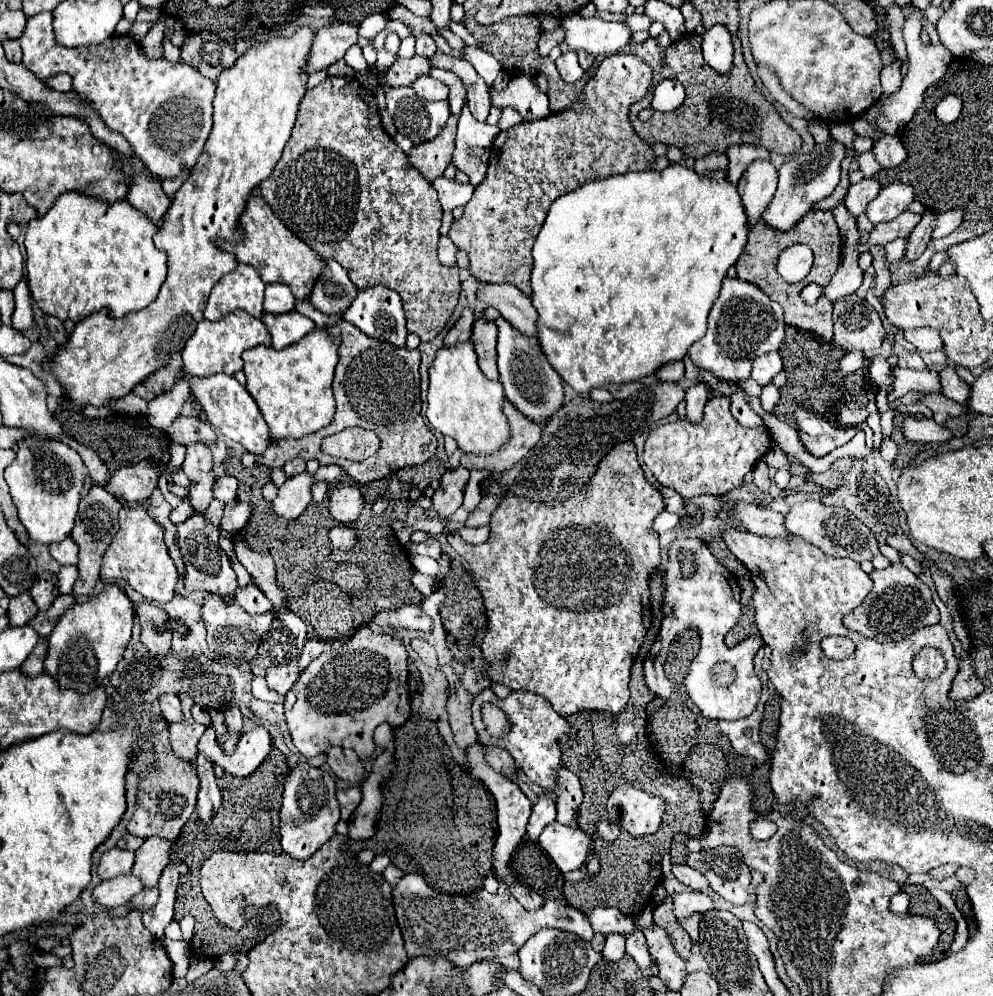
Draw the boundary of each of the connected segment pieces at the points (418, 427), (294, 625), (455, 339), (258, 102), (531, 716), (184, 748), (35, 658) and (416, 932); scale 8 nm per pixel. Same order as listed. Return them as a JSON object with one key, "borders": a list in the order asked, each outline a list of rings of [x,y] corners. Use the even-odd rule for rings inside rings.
{"borders":[[[[342,320],[338,326],[324,328],[326,332],[342,332],[340,338],[340,362],[334,376],[334,398],[336,398],[336,416],[330,426],[318,430],[316,434],[304,436],[300,440],[282,440],[272,442],[262,456],[256,456],[258,464],[268,468],[282,468],[292,458],[318,460],[320,464],[338,464],[348,476],[360,485],[386,478],[388,474],[408,466],[424,464],[436,452],[436,438],[424,424],[420,416],[420,352],[408,348],[396,348],[388,342],[372,340],[364,336],[356,326]],[[348,426],[362,426],[372,430],[382,438],[380,450],[364,462],[354,462],[346,458],[334,458],[320,452],[320,442],[324,436],[340,432]]],[[[286,606],[286,610],[274,610],[276,616],[283,622],[288,630],[296,636],[296,644],[298,644],[298,656],[302,652],[302,646],[306,642],[306,628],[304,628],[304,622],[296,614],[290,612],[290,608]]],[[[464,308],[462,316],[458,318],[458,322],[450,328],[450,332],[444,336],[444,346],[452,348],[460,342],[468,342],[470,334],[472,334],[472,322],[474,322],[474,312],[472,308]]],[[[304,26],[292,38],[262,40],[244,56],[240,56],[234,66],[218,76],[218,88],[214,96],[214,126],[204,146],[204,154],[192,168],[188,180],[176,192],[172,206],[162,216],[162,224],[156,226],[154,244],[168,254],[168,278],[162,284],[156,300],[140,312],[130,312],[124,318],[110,318],[108,312],[96,312],[88,316],[86,320],[76,324],[68,344],[56,352],[52,362],[46,364],[46,370],[58,376],[64,394],[70,396],[76,404],[92,404],[100,408],[110,398],[126,396],[128,392],[132,392],[134,384],[142,382],[148,374],[168,364],[170,356],[184,348],[198,322],[204,320],[202,310],[206,306],[210,290],[222,276],[230,274],[238,266],[236,256],[232,252],[220,250],[212,238],[228,238],[228,242],[240,242],[240,238],[244,238],[240,216],[248,204],[248,198],[252,196],[252,190],[272,174],[276,162],[280,160],[296,120],[300,98],[306,92],[308,76],[302,68],[312,46],[312,38],[314,32]]],[[[490,688],[482,690],[472,704],[472,720],[474,720],[474,728],[478,732],[478,740],[486,746],[498,746],[502,750],[506,750],[516,766],[538,786],[542,786],[546,790],[546,794],[554,794],[554,788],[558,786],[558,770],[564,766],[562,762],[562,752],[560,752],[560,744],[558,738],[560,736],[576,736],[576,730],[552,708],[552,704],[538,694],[532,692],[512,692],[508,698],[498,698]],[[482,702],[494,702],[498,704],[510,718],[512,722],[512,732],[500,740],[494,740],[488,736],[484,724],[482,724],[482,716],[480,716],[480,708]]],[[[180,694],[182,700],[182,712],[186,722],[184,724],[170,724],[170,746],[174,750],[174,754],[184,760],[184,762],[196,762],[196,742],[200,740],[200,736],[204,734],[204,726],[196,724],[190,716],[190,708],[192,708],[192,698],[188,698],[186,694]]],[[[42,638],[38,644],[36,644],[36,650],[32,650],[32,654],[26,658],[26,662],[20,666],[20,670],[22,670],[22,674],[26,674],[26,676],[30,676],[30,678],[36,678],[38,674],[42,674],[42,670],[44,670],[44,654],[46,654],[46,650],[48,650],[48,646],[46,646],[46,640]]],[[[406,874],[394,886],[392,900],[410,958],[442,956],[456,966],[468,966],[478,960],[504,958],[520,950],[530,936],[546,926],[574,932],[584,940],[594,938],[594,930],[584,912],[556,900],[546,900],[546,904],[536,912],[524,912],[520,902],[506,886],[502,886],[498,894],[474,890],[472,894],[454,894],[446,898],[446,894],[432,890],[420,874]],[[520,912],[522,916],[526,914],[526,918],[520,918]]]]}

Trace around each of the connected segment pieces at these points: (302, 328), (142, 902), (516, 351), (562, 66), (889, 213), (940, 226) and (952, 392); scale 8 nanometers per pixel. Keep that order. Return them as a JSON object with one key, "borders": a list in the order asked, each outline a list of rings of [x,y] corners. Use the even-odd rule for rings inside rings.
{"borders":[[[[290,310],[290,312],[280,314],[280,316],[262,314],[262,320],[272,336],[272,346],[276,350],[282,350],[286,346],[296,344],[298,340],[302,340],[306,334],[310,334],[316,328],[316,324],[310,318],[302,316],[296,310]]],[[[142,890],[140,894],[136,894],[136,898],[132,898],[132,910],[148,912],[150,908],[154,908],[156,900],[158,900],[158,890]]],[[[498,318],[496,324],[498,324],[498,370],[500,370],[500,382],[504,386],[506,398],[528,420],[548,422],[564,406],[562,378],[544,358],[544,352],[540,350],[536,338],[524,336],[520,330],[504,322],[504,318]]],[[[570,50],[570,52],[564,52],[564,54],[556,60],[556,68],[558,68],[562,80],[564,80],[564,82],[570,82],[570,84],[578,82],[578,78],[584,76],[582,66],[578,64],[578,56],[576,56],[576,52],[572,52],[572,50]]],[[[894,182],[894,184],[882,188],[880,194],[868,204],[866,216],[872,224],[888,222],[888,220],[900,216],[900,212],[904,212],[912,200],[914,200],[912,186]]],[[[952,208],[952,210],[938,214],[934,230],[932,230],[932,240],[952,234],[962,224],[962,218],[964,218],[964,210],[960,210],[960,208]]],[[[946,366],[938,374],[940,374],[940,382],[944,386],[942,394],[946,394],[948,398],[952,398],[952,400],[956,400],[960,404],[966,404],[966,398],[970,394],[970,386],[958,378],[958,374],[954,372],[954,368]]]]}

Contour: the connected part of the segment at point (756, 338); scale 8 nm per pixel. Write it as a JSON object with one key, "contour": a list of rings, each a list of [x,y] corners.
{"contour":[[[726,276],[722,280],[720,296],[714,302],[708,316],[708,332],[688,350],[688,356],[696,368],[706,370],[720,380],[740,384],[750,378],[754,358],[766,352],[778,352],[782,340],[782,306],[774,302],[768,294],[764,294],[756,284],[748,284],[746,280]]]}

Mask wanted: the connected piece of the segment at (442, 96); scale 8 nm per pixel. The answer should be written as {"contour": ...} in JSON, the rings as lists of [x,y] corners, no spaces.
{"contour":[[[422,74],[414,80],[412,88],[416,90],[416,94],[420,94],[420,98],[424,100],[446,100],[448,98],[448,86],[442,84],[440,80],[432,78],[430,74]]]}

